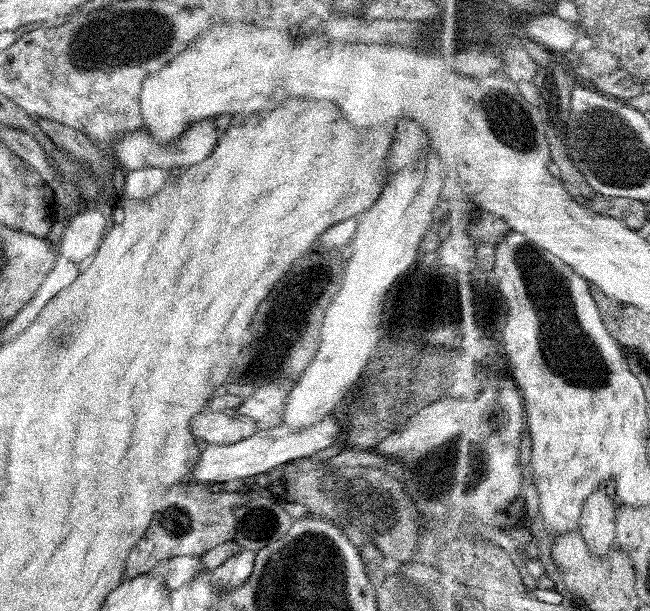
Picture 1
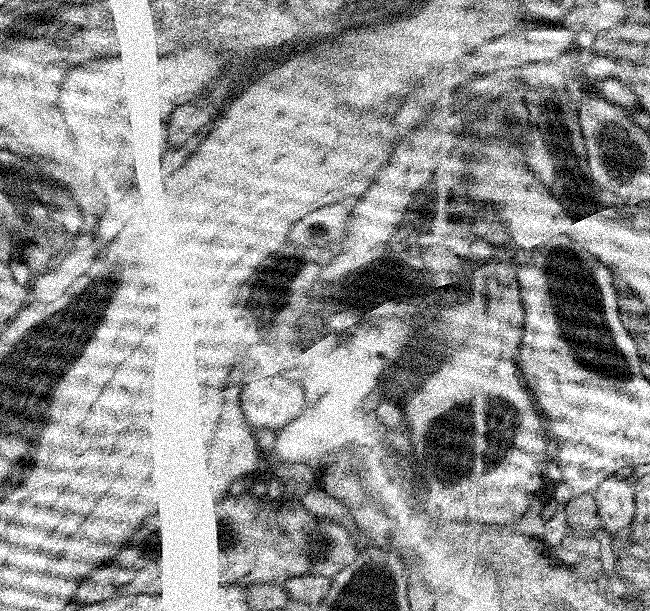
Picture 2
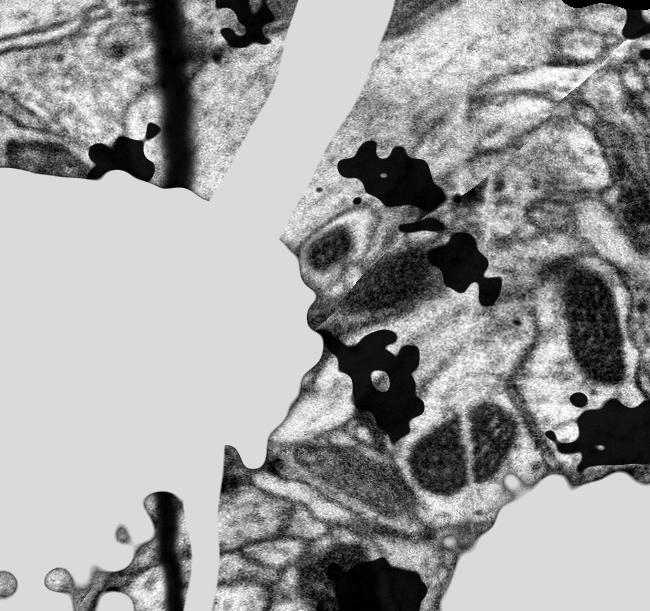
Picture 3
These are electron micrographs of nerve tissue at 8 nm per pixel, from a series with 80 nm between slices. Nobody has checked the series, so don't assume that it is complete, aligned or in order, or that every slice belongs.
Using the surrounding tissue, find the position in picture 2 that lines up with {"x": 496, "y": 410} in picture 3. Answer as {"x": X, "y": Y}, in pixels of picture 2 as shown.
{"x": 506, "y": 394}

